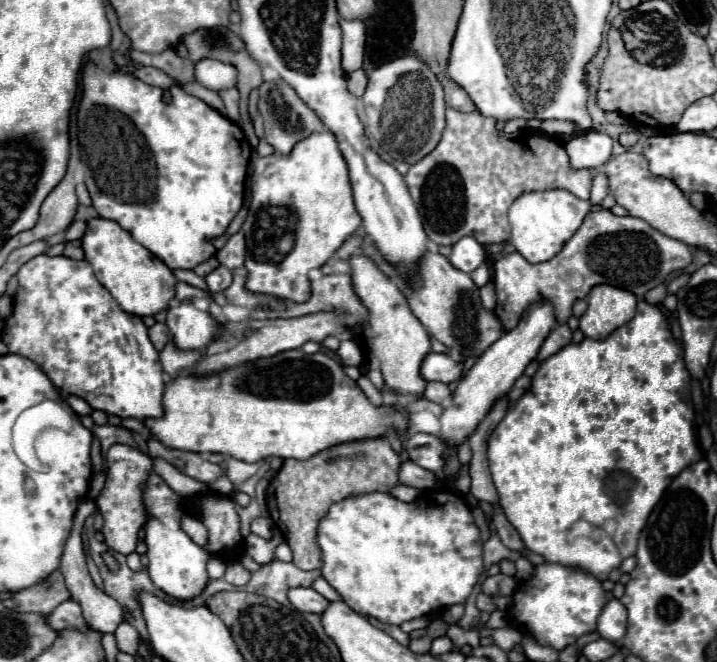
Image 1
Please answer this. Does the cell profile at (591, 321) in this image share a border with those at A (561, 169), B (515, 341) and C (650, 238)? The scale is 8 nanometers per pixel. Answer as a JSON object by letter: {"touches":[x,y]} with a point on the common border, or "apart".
{"A":"apart","B":"apart","C":{"touches":[616,287]}}

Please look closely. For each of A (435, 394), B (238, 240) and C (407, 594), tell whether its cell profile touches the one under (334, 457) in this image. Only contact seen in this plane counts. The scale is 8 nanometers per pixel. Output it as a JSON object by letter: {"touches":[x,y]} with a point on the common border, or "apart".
{"A":"apart","B":"apart","C":{"touches":[326,512]}}

